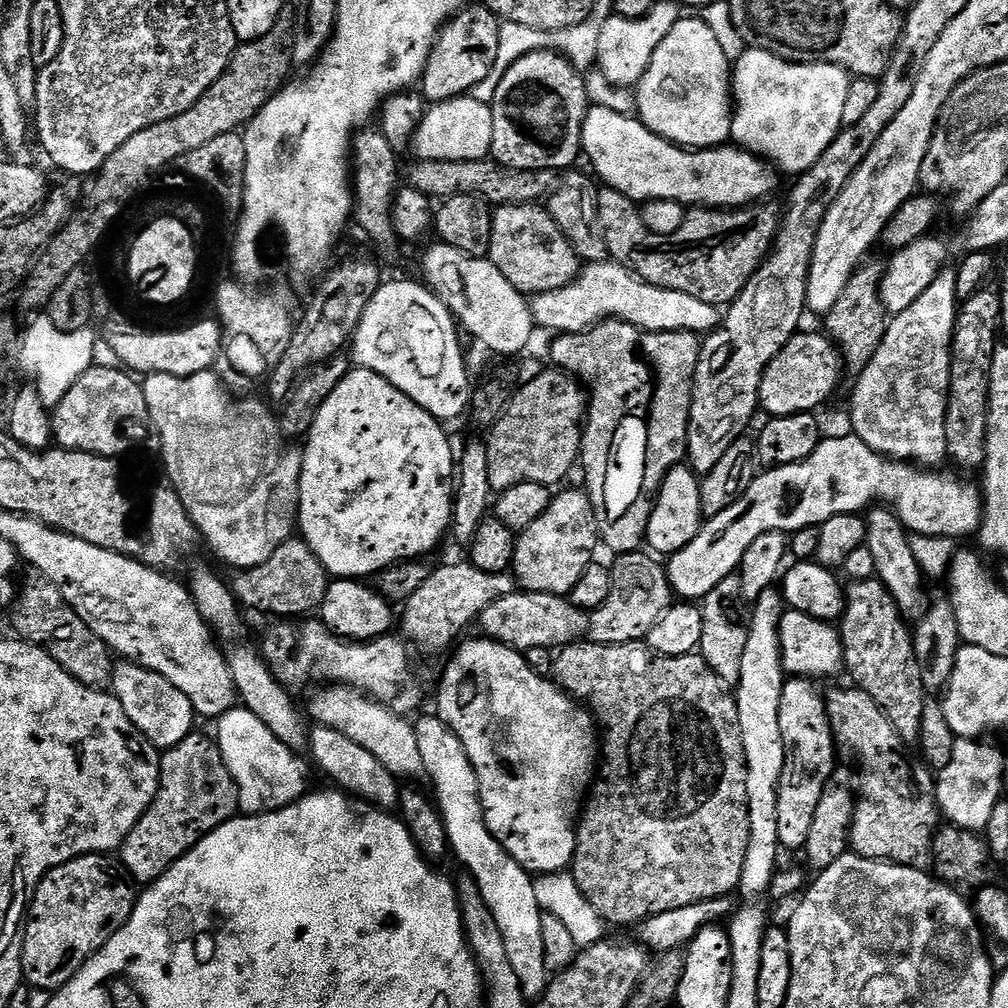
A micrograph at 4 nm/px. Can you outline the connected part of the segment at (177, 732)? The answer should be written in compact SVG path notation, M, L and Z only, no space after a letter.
M120 662L113 667L110 688L118 698L118 702L122 702L122 710L127 713L133 711L132 691L140 692L140 713L135 713L134 719L140 731L157 750L167 750L178 746L182 738L192 735L194 713L190 706L190 698L186 698L186 694L182 694L178 686L162 678L162 674L151 672L140 664Z

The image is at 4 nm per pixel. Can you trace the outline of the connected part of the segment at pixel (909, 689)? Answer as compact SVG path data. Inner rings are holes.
M878 578L853 581L846 590L844 614L841 617L838 631L844 650L843 665L846 672L852 676L855 687L870 694L879 704L891 724L898 730L899 737L909 746L917 745L920 741L924 700L926 693L922 682L921 666L913 649L912 634L907 630L907 623L894 602L893 595L886 590Z

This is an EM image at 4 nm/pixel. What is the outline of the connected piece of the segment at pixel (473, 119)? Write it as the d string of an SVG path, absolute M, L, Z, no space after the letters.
M471 94L431 105L425 111L416 133L411 139L411 147L421 160L437 159L445 162L474 162L487 160L494 142L494 118L491 104L476 101Z

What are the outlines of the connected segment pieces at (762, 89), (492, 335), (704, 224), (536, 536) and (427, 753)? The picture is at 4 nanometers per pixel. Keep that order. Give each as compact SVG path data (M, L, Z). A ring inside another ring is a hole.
M745 47L732 69L734 111L731 143L745 152L751 152L753 156L763 158L781 173L799 174L810 170L826 146L830 146L830 142L834 142L836 135L844 128L842 110L846 107L849 83L849 73L833 64L791 64L789 60L770 54L765 48Z
M436 242L424 256L423 279L448 307L459 325L484 347L506 357L520 353L530 342L536 327L531 305L488 258L472 258L456 247Z
M604 186L596 193L597 222L605 238L608 255L615 263L627 265L641 280L666 290L678 290L690 294L707 304L727 306L736 299L740 289L753 276L757 268L768 258L774 237L778 231L778 220L764 206L745 206L725 210L696 206L685 215L682 226L668 236L656 236L642 222L640 208L626 194Z
M582 490L558 492L542 517L515 537L516 549L513 551L510 572L516 575L520 584L515 584L507 571L487 573L471 562L437 567L430 578L422 582L421 588L414 590L414 594L410 594L408 601L402 605L403 639L413 645L421 644L428 652L440 652L459 634L460 628L467 624L475 625L481 612L486 611L498 598L506 598L511 592L517 591L518 585L527 593L569 595L580 573L588 569L595 557L593 554L600 546L599 535L600 527L597 526L591 497Z
M437 715L415 721L415 737L421 751L425 775L431 778L434 800L447 828L449 847L453 855L467 867L467 873L479 886L484 904L494 915L502 934L510 966L522 986L525 999L541 999L550 982L545 962L541 918L544 915L534 893L535 881L528 870L497 842L485 824L477 786L477 774L460 739L445 726Z

